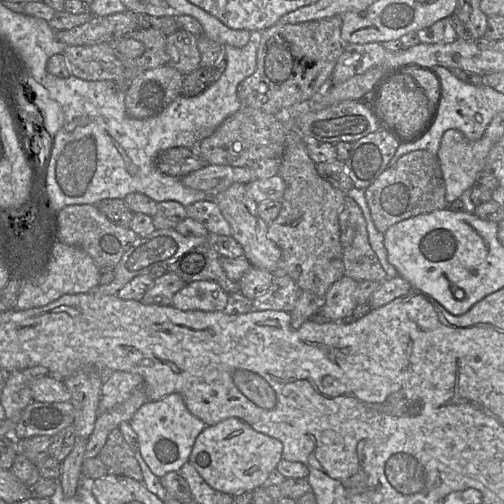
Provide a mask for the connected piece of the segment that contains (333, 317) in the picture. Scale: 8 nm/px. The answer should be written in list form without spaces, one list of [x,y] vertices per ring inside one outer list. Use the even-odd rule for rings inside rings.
[[[345,275],[333,283],[323,298],[320,313],[330,321],[342,321],[358,304],[355,300],[355,290],[357,285],[357,281]]]

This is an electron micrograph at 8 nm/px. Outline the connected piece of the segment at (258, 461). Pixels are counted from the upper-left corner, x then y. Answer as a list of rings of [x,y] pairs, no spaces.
[[[229,417],[203,429],[195,440],[189,462],[212,488],[236,495],[265,487],[269,474],[282,459],[282,451],[283,444],[277,438],[254,430],[239,418]]]

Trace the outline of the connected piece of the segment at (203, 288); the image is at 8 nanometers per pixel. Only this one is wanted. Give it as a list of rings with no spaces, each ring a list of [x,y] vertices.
[[[194,281],[175,293],[172,306],[180,310],[223,311],[228,297],[229,293],[214,281]]]

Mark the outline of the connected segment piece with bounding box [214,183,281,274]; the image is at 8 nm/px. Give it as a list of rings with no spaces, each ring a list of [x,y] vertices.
[[[233,183],[216,198],[223,217],[229,223],[232,231],[232,237],[241,245],[244,251],[244,257],[250,262],[251,266],[269,271],[271,273],[280,272],[281,250],[268,238],[268,225],[262,220],[257,212],[258,203],[256,203],[246,191],[243,183]]]

